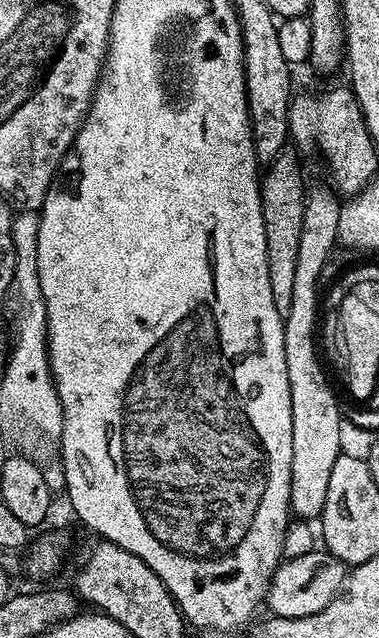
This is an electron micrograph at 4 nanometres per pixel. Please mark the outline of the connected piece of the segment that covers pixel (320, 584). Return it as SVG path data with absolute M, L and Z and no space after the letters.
M324 548L306 552L306 556L281 561L268 584L266 606L269 606L271 613L278 618L314 616L314 612L322 612L322 608L326 608L326 604L334 600L336 593L344 586L345 577L345 563Z

